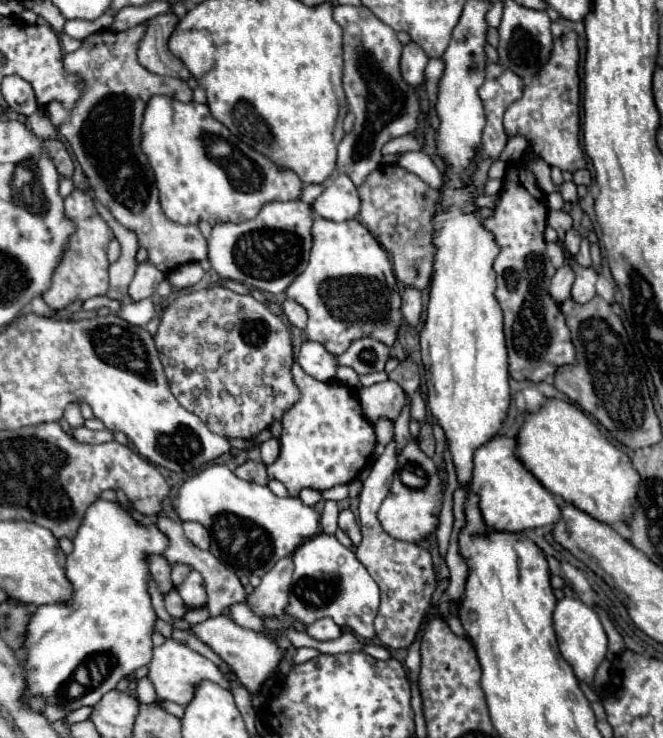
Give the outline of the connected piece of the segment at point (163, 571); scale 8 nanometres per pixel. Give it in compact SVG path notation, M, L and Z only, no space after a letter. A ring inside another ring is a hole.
M153 556L149 560L149 572L153 574L153 578L155 578L155 582L157 582L157 586L159 586L159 590L163 594L173 588L173 584L171 584L171 568L169 568L169 564L167 564L167 560L163 556Z

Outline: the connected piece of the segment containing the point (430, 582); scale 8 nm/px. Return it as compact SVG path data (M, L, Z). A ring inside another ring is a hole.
M391 440L385 446L385 452L375 460L359 494L359 520L361 520L363 540L357 546L355 554L381 590L381 606L375 618L375 632L381 644L387 648L409 648L431 604L431 596L437 588L437 576L433 570L431 554L421 544L401 542L391 538L377 520L377 510L383 498L389 494L389 484L393 480L395 468L397 468L397 444L395 440Z

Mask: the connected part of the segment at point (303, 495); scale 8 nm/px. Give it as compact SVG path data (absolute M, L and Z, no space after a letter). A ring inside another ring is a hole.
M305 488L305 490L299 492L299 500L305 506L315 506L321 500L321 492L319 490L313 490L313 488Z

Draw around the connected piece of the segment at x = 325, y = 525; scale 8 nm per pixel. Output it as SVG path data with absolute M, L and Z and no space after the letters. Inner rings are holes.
M325 502L323 512L321 512L321 520L319 520L325 534L335 534L335 530L337 530L337 516L339 516L337 504L335 502Z

